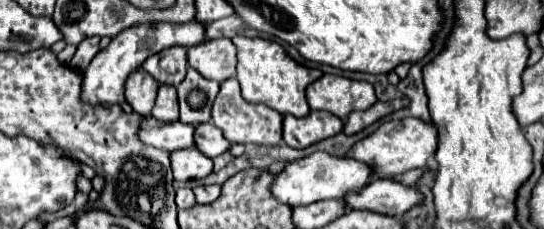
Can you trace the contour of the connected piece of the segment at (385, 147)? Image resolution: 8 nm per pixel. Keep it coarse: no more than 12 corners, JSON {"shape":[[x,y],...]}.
{"shape":[[415,117],[385,121],[347,157],[375,177],[427,167],[437,129]]}

